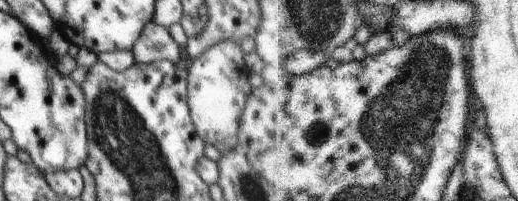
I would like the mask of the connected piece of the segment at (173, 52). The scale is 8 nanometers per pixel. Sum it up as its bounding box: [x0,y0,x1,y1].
[132,20,187,68]

